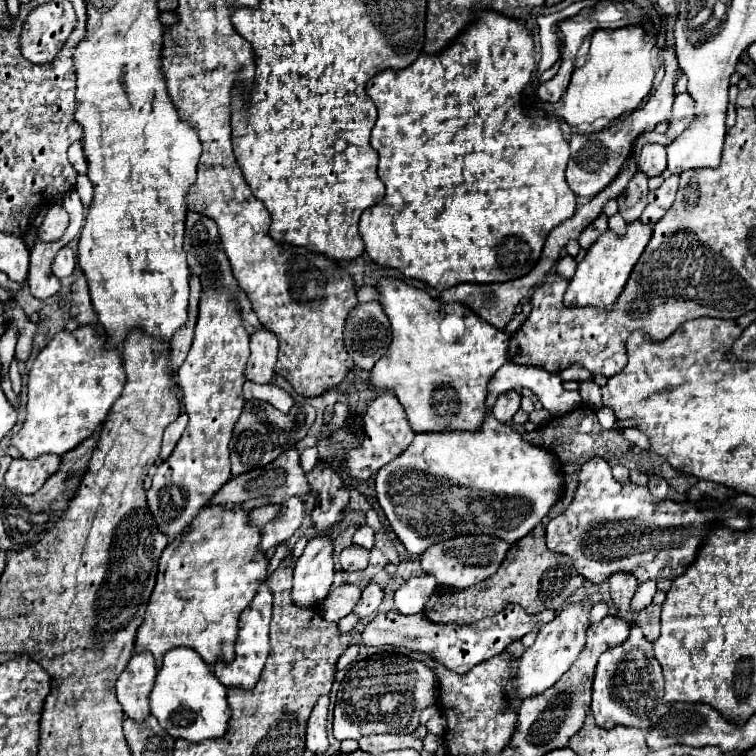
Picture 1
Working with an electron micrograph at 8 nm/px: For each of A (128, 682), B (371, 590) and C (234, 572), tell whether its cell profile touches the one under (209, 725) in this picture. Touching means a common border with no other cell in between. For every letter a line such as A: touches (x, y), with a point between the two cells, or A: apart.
A: touches (151, 691)
B: apart
C: touches (189, 648)

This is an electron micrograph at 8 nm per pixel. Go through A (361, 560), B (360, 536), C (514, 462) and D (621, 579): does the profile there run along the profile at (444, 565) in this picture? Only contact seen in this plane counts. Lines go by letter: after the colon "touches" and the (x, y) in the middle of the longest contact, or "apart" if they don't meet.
A: apart
B: apart
C: touches (467, 534)
D: apart

